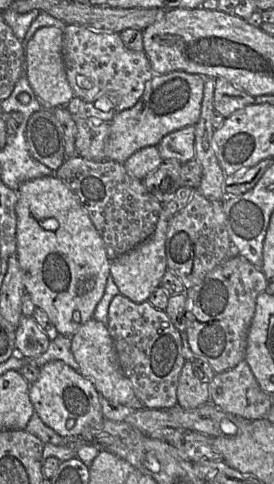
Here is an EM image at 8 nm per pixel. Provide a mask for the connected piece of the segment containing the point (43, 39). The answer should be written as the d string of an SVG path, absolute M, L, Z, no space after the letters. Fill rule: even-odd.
M43 27L36 31L25 48L25 73L42 109L66 107L75 96L67 80L63 55L63 30L57 27Z

